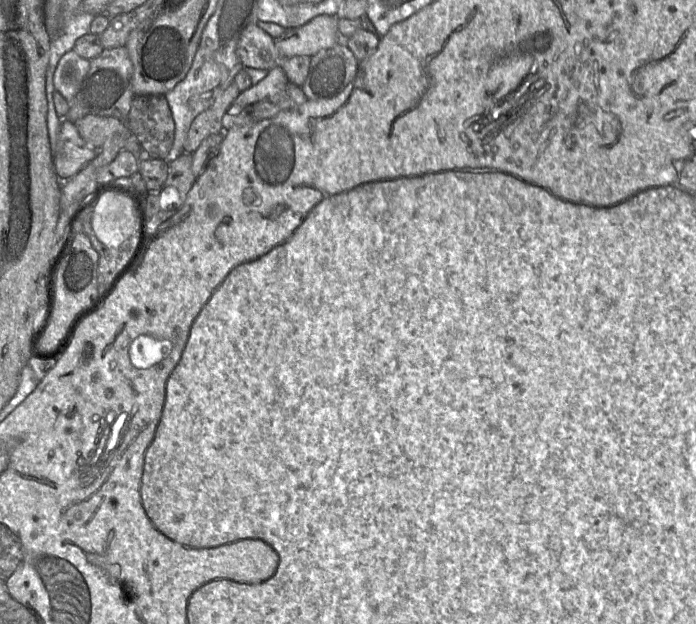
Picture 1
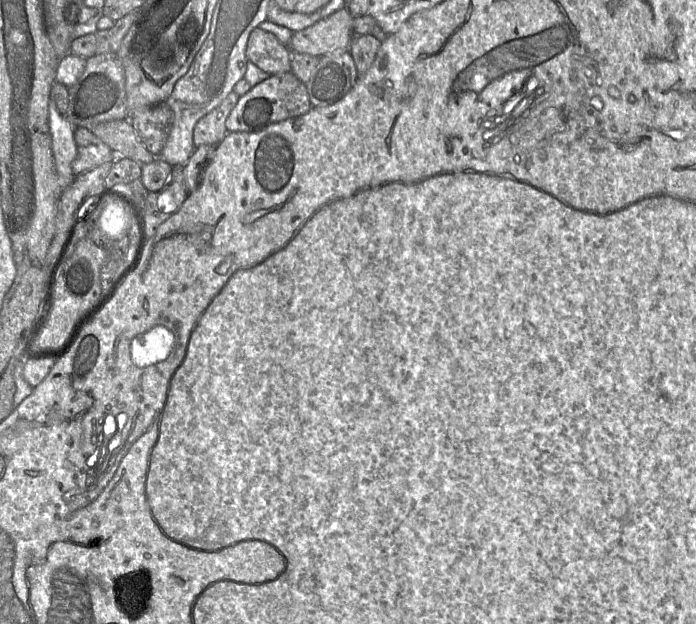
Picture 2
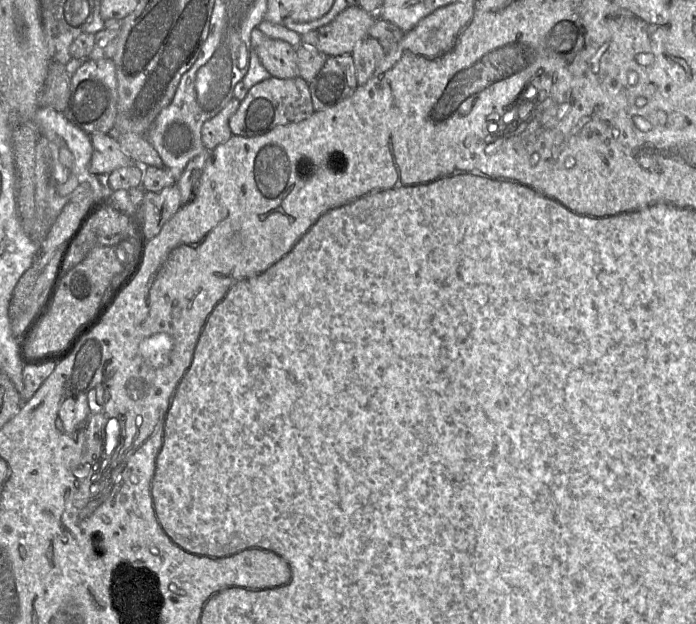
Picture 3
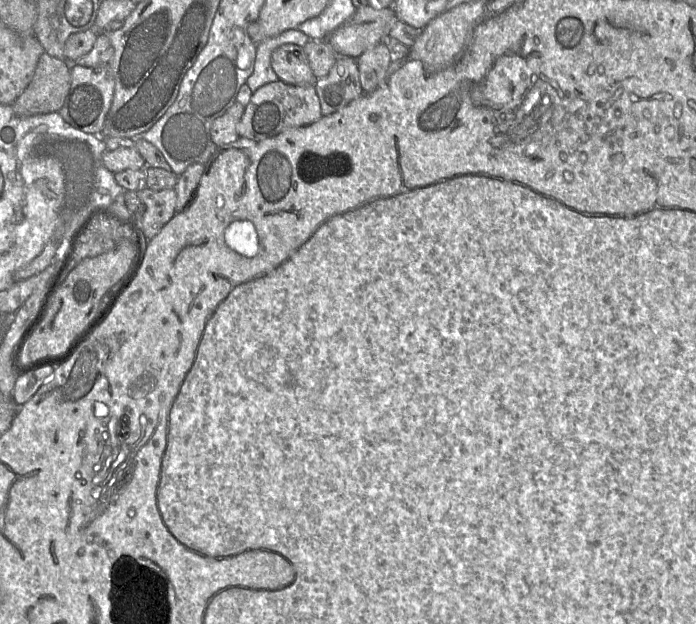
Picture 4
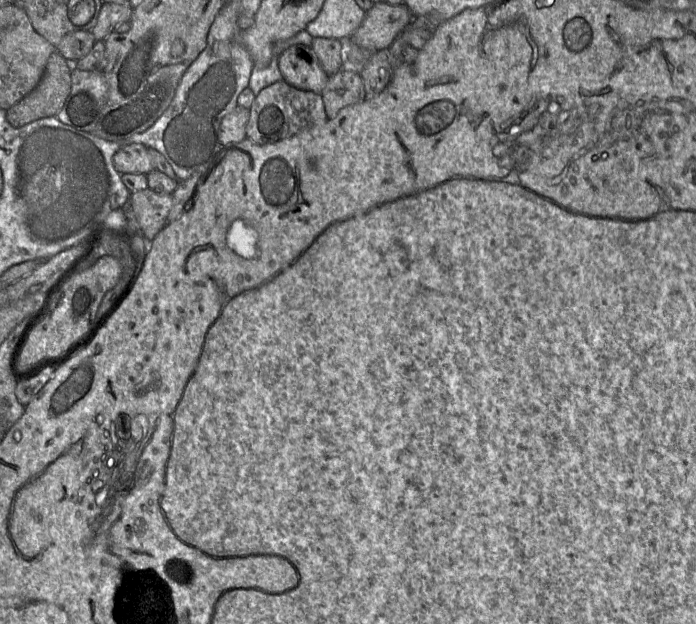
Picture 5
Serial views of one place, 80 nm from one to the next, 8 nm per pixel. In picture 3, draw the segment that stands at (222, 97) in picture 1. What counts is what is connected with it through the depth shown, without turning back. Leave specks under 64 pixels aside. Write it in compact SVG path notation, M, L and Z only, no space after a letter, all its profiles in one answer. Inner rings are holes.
M234 97L216 116L203 124L201 139L206 150L212 151L231 138L233 134L229 127L229 120L239 105L240 100Z

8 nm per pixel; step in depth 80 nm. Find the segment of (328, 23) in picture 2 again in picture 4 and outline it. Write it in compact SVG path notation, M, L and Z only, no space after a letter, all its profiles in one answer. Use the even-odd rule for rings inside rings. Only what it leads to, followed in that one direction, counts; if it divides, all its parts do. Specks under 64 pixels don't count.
M369 5L362 6L356 8L355 14L326 40L338 55L357 59L389 37L389 31L397 20L392 7L374 9Z

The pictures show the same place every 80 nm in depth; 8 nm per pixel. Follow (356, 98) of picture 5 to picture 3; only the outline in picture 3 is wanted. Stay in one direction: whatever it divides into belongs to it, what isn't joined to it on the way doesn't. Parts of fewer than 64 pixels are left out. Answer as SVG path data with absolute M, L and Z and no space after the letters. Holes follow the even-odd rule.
M351 54L328 56L324 66L309 83L315 111L333 107L357 89L357 76Z

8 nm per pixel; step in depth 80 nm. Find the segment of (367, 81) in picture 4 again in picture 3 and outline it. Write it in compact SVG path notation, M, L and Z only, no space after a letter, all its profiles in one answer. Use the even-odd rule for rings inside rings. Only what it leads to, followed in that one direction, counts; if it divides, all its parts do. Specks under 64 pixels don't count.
M367 37L355 47L351 56L356 69L357 84L361 86L372 77L378 63L384 58L385 51L378 39Z

